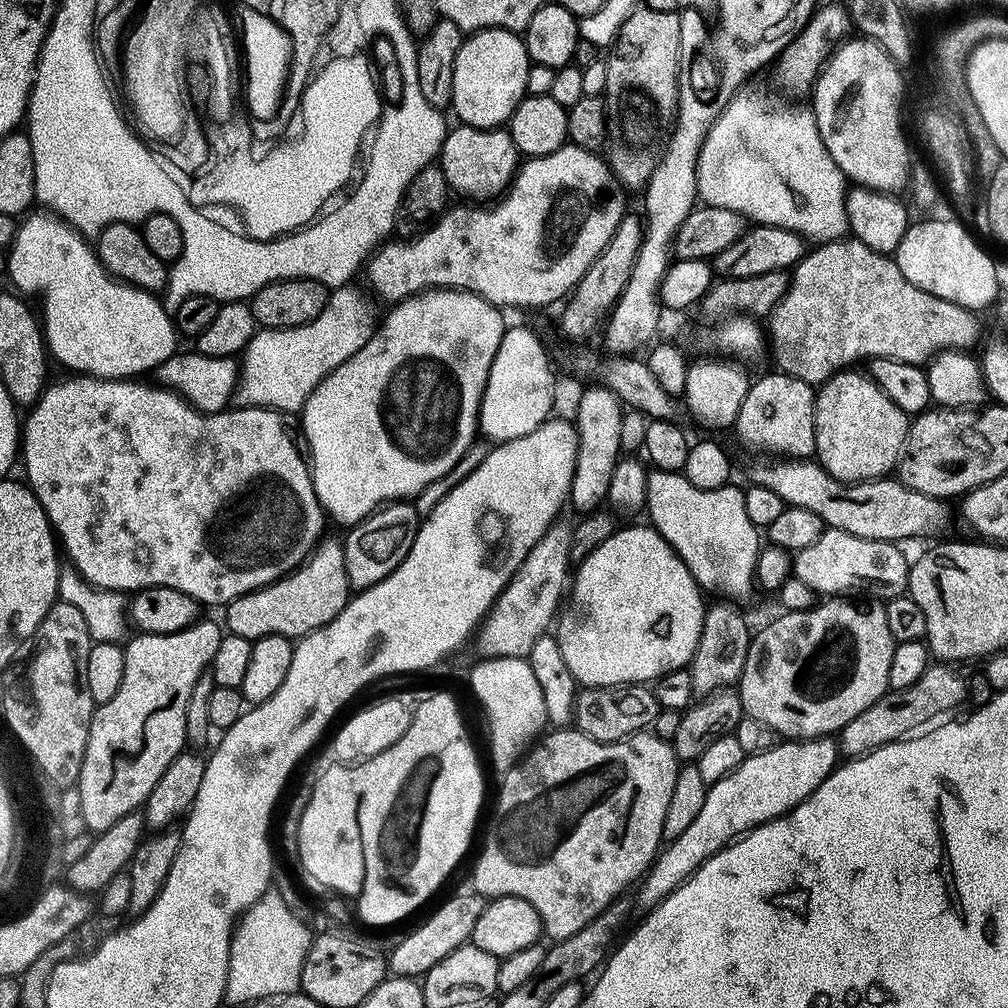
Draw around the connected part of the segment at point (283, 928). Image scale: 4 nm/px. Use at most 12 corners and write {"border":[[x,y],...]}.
{"border":[[275,891],[232,933],[227,1003],[297,991],[314,939]]}

